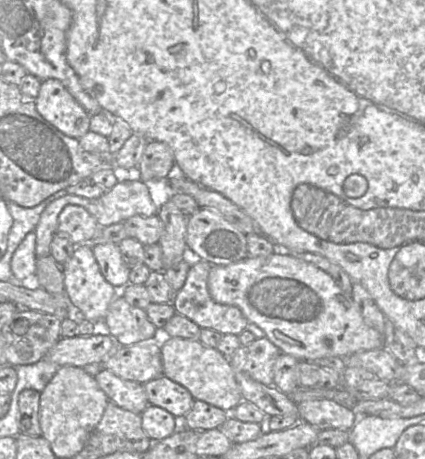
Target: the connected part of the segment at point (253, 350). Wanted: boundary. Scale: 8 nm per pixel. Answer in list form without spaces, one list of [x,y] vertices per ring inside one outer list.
[[[267,337],[257,339],[247,346],[241,346],[228,358],[234,372],[244,372],[252,379],[273,385],[273,367],[281,350]]]

